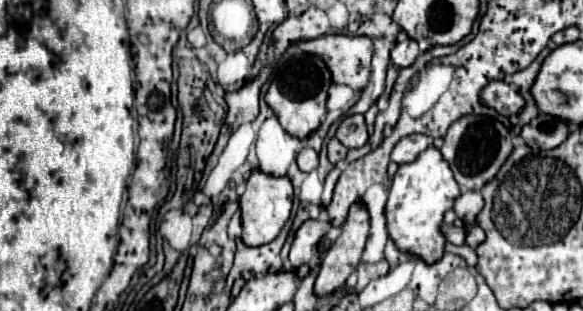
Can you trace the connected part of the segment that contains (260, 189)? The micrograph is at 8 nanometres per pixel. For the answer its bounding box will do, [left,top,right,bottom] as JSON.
[240,171,292,247]

